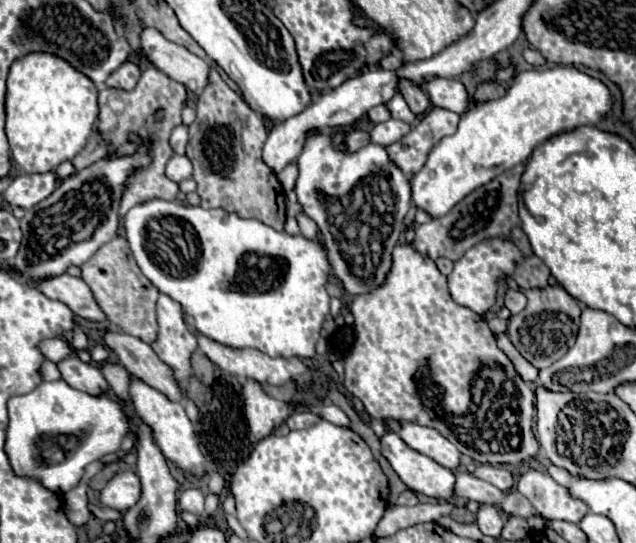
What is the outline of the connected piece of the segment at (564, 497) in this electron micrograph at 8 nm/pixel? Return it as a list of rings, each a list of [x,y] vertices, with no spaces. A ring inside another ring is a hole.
[[[538,470],[524,472],[516,488],[522,496],[530,500],[532,508],[544,518],[578,524],[588,514],[588,506],[582,500],[570,498],[568,490],[558,486],[544,472]]]

